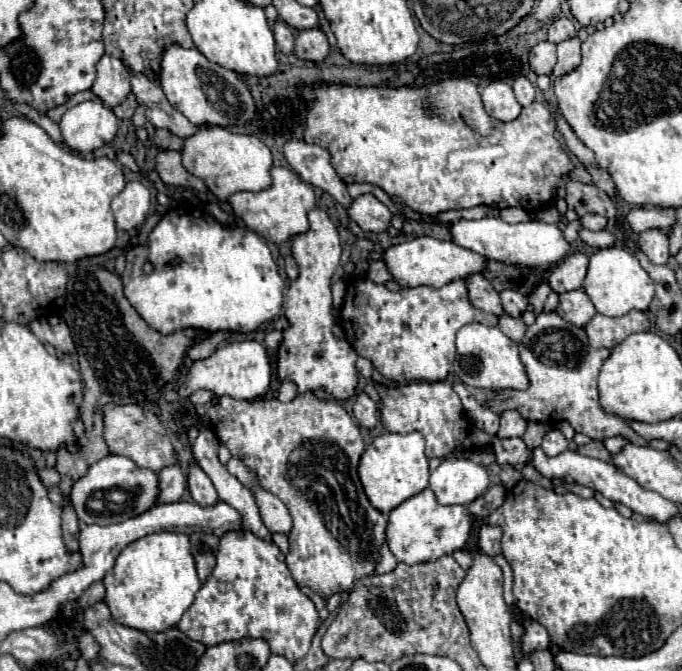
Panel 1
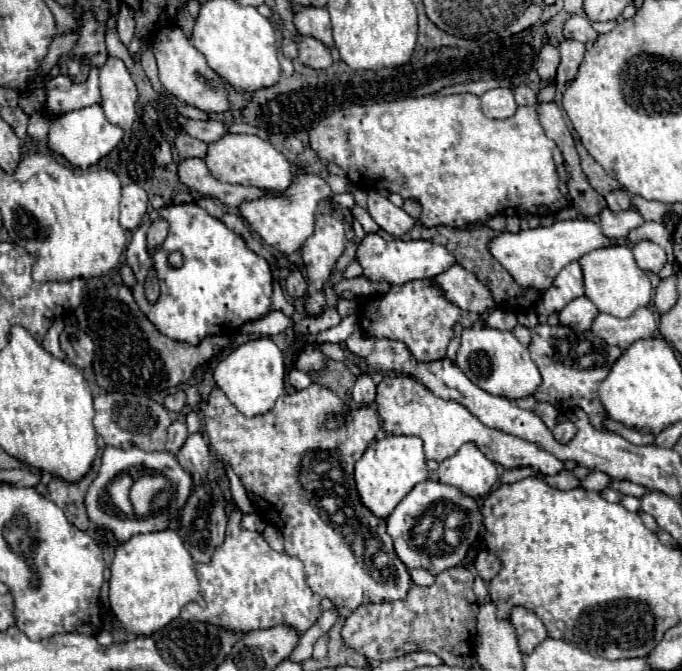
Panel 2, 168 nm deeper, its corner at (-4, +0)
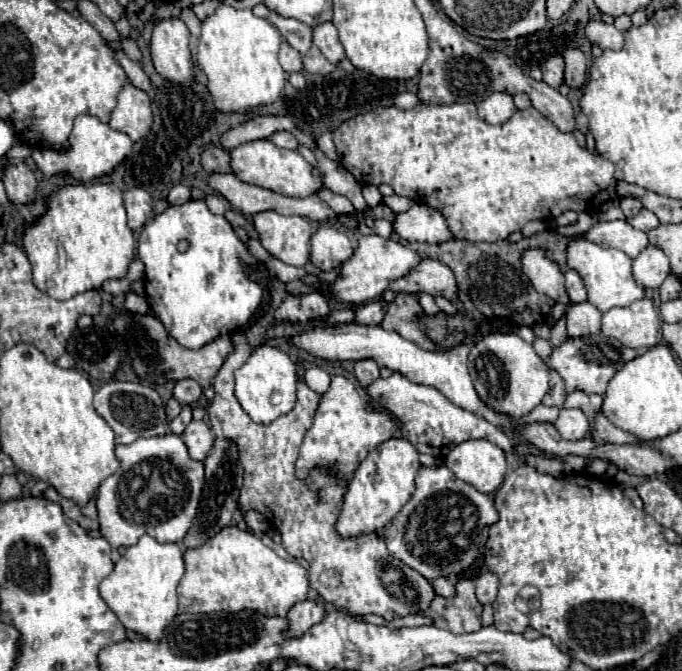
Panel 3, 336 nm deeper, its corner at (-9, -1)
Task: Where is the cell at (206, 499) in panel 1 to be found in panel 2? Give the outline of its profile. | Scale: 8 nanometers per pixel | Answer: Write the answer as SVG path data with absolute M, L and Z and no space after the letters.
M200 432L190 434L176 456L178 456L178 462L184 466L184 470L188 470L192 474L194 480L206 478L206 472L210 466L210 456L208 456L208 444L204 442Z

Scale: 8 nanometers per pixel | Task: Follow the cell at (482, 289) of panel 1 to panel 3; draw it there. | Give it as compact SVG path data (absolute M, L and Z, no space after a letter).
M425 259L409 275L393 281L389 285L393 293L429 293L433 297L445 297L449 301L459 299L459 287L455 275L445 263L435 259Z

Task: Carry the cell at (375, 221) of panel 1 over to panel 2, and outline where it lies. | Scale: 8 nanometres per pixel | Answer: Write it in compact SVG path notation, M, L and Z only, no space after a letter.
M368 190L368 212L392 236L404 236L414 224L416 218L404 212L404 208L394 206L386 196L376 190Z

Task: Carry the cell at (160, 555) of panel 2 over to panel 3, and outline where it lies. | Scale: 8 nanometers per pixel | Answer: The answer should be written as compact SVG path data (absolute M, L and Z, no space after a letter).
M143 535L127 553L115 563L113 573L101 581L99 591L105 603L113 609L125 629L143 635L149 641L159 641L165 627L179 613L177 583L185 573L183 549L177 543L157 543L153 537Z

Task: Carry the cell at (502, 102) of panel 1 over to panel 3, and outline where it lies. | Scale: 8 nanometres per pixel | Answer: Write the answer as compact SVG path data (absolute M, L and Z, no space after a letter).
M493 93L487 99L483 99L477 109L479 109L479 117L491 125L505 123L517 111L513 103L513 95L509 93Z

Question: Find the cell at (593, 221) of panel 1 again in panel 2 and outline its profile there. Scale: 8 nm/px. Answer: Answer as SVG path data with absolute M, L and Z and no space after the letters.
M606 208L600 214L600 224L604 226L604 234L608 234L610 238L626 238L630 230L644 224L644 218L638 210L624 210L618 214Z

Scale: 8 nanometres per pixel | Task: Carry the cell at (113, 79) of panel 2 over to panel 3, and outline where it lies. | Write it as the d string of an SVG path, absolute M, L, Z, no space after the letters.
M131 81L117 93L117 105L111 113L109 125L117 131L123 131L131 137L131 141L143 139L153 123L151 103L145 91L137 89Z

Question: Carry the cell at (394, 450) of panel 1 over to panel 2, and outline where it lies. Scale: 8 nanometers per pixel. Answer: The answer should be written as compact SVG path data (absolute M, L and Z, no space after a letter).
M386 436L372 442L364 456L356 462L354 480L362 504L378 518L388 518L400 500L420 482L428 478L422 442L416 436Z

